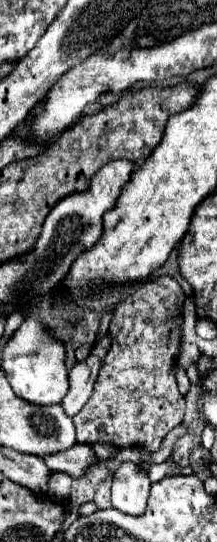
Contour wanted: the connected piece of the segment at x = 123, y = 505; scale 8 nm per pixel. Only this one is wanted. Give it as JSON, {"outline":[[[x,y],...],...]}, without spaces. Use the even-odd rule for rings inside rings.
{"outline":[[[122,462],[112,478],[112,506],[124,514],[142,514],[146,510],[150,486],[148,472],[140,464]]]}

